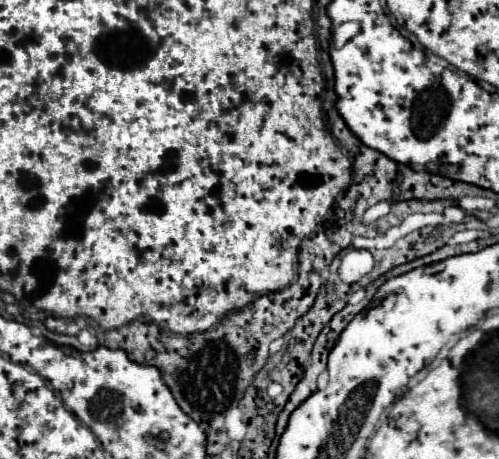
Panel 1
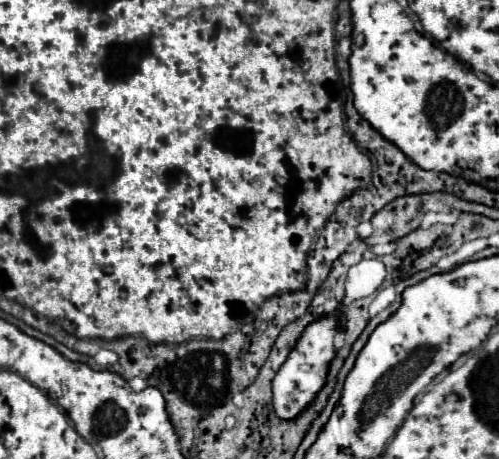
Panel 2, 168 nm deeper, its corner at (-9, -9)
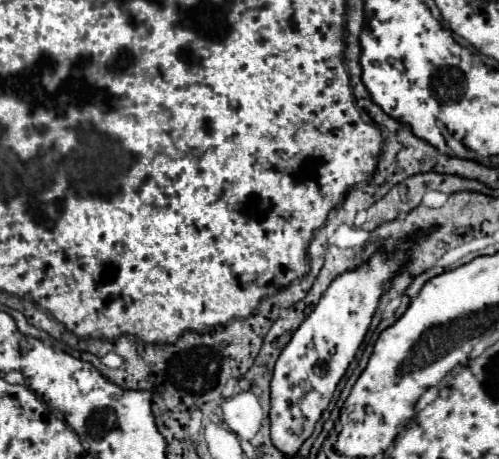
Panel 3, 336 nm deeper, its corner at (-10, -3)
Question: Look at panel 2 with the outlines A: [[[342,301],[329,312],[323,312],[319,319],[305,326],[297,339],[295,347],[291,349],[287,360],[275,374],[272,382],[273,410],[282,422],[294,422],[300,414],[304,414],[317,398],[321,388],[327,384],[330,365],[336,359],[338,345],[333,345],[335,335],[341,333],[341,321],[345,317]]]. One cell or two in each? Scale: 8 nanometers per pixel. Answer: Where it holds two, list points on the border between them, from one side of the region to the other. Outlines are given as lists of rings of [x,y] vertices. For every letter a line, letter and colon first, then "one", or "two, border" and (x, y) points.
A: one

